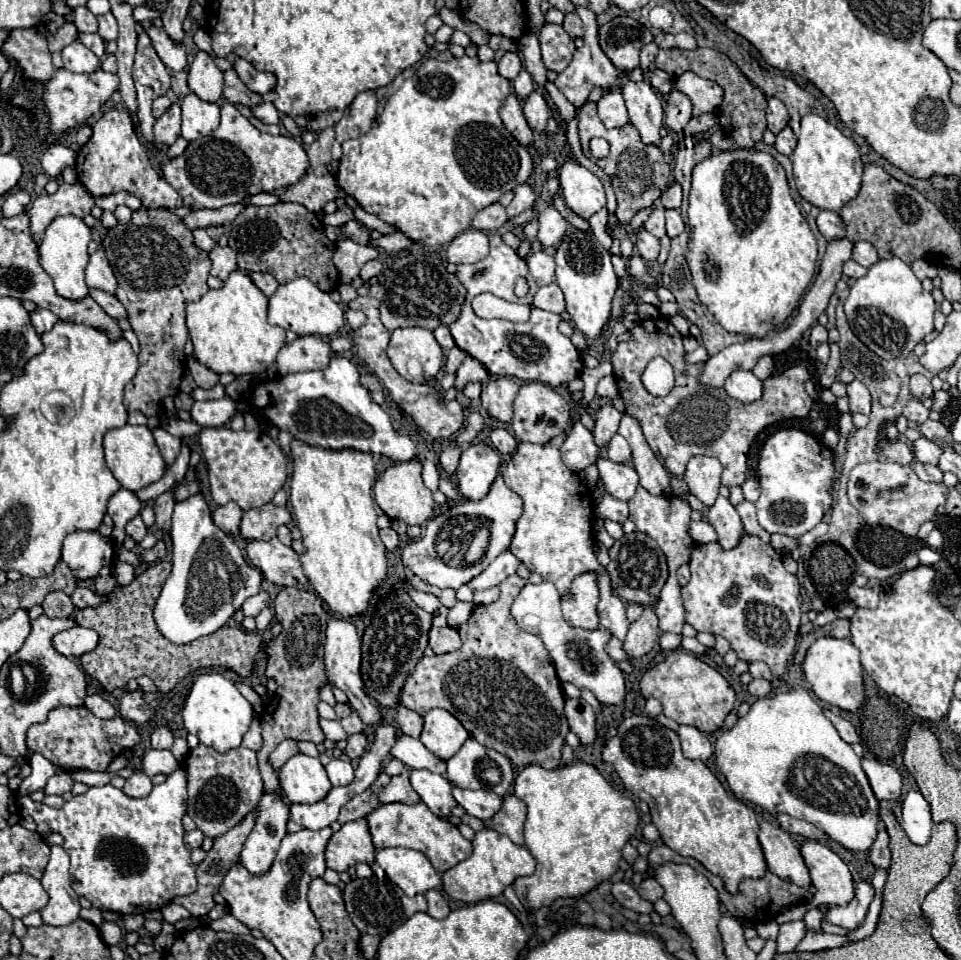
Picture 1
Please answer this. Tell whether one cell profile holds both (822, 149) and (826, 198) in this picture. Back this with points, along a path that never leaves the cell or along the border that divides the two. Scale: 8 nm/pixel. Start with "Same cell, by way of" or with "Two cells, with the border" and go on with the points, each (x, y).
Same cell, by way of (832, 176)

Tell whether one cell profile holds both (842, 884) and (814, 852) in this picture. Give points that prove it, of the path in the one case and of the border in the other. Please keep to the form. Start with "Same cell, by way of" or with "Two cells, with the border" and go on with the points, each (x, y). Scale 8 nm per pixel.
Same cell, by way of (836, 863)

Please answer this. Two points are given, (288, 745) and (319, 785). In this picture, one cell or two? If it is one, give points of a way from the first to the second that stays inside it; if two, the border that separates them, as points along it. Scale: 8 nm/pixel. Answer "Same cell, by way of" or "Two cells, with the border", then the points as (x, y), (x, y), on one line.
Two cells, with the border (280, 773), (281, 768), (292, 757), (294, 757), (294, 755), (301, 754)

